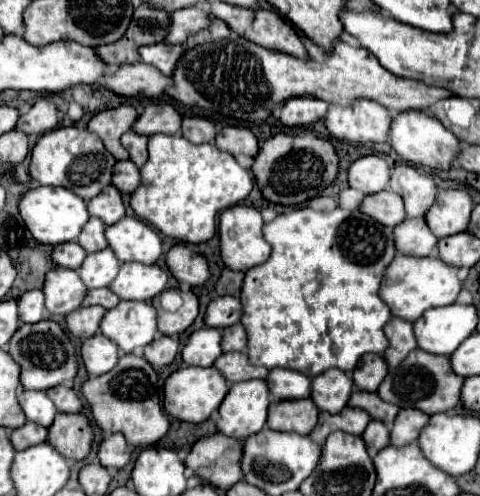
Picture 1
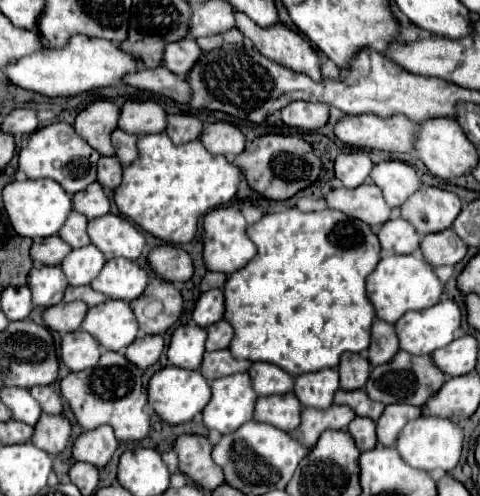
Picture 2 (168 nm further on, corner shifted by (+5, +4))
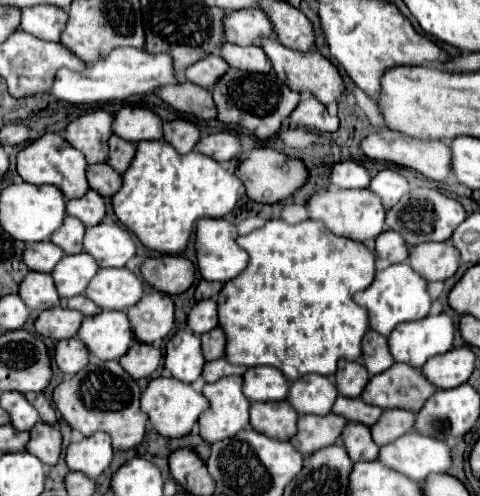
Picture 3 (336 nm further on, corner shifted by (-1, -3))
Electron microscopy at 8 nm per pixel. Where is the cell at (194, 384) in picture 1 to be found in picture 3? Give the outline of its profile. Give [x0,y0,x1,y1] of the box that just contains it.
[142,377,208,437]

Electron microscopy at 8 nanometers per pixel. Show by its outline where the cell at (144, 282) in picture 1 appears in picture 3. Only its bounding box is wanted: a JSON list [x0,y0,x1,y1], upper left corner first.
[84,269,144,311]

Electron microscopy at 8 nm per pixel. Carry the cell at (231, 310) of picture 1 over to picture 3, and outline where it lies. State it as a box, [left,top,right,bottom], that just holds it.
[188,299,218,335]

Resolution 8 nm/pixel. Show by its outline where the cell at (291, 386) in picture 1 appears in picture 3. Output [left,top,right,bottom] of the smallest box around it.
[244,365,290,401]

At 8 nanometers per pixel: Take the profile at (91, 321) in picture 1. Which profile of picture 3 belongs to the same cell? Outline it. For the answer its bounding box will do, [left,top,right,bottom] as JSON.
[34,307,84,339]

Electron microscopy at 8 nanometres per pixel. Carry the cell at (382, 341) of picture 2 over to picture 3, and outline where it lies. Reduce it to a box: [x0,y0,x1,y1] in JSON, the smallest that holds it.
[362,329,394,375]

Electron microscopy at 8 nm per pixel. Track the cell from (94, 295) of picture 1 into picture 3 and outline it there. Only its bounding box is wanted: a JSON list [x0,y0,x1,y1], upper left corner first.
[60,295,102,315]

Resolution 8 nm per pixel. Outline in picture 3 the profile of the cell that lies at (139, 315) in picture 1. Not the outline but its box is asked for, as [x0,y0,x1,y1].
[78,311,134,359]

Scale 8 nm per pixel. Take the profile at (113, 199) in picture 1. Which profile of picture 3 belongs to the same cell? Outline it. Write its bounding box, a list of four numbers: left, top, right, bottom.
[68,189,106,227]

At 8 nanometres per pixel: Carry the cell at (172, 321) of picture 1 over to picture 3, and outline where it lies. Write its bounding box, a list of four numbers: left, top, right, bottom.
[128,291,174,341]

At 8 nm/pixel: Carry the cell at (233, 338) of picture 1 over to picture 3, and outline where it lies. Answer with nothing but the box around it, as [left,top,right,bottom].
[202,327,226,361]

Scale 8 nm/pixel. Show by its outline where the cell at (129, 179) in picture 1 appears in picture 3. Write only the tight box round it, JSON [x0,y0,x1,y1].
[88,163,122,197]

